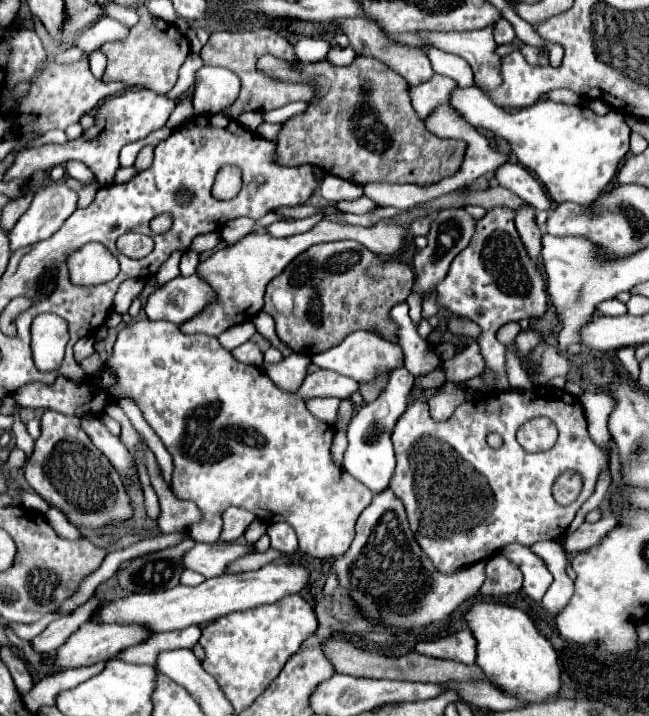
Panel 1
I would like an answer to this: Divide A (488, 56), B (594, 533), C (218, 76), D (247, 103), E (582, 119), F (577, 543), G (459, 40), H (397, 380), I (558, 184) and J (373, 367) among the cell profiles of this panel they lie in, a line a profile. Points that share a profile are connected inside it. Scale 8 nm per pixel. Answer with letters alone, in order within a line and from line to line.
A G
B F
C
D
E I
H
J

